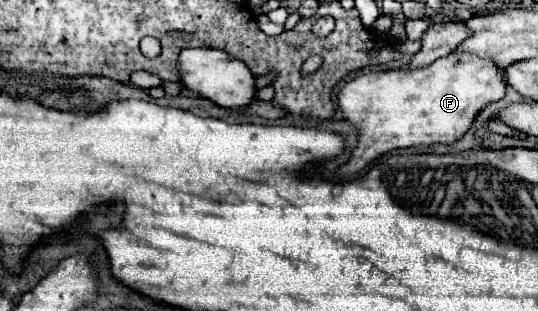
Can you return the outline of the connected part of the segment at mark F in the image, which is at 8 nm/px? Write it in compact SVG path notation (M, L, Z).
M449 55L411 73L375 71L357 75L339 89L337 105L341 117L357 129L359 141L353 157L341 165L335 175L355 175L393 149L453 143L471 127L475 115L487 103L503 95L505 79L493 61L471 55L463 55L461 59Z

